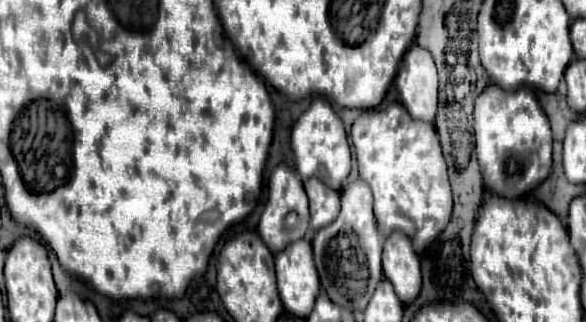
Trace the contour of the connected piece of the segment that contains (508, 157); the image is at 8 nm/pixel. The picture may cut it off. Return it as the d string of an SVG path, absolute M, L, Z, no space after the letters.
M496 84L484 88L474 106L476 156L484 184L504 198L518 198L536 188L552 166L552 132L532 88L502 90Z

